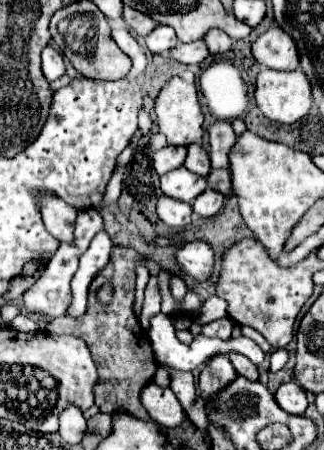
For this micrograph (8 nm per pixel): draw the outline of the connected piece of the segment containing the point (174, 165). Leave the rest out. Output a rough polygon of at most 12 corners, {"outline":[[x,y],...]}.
{"outline":[[186,147],[154,153],[154,169],[166,175],[184,165]]}

